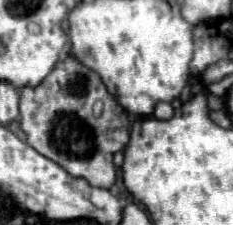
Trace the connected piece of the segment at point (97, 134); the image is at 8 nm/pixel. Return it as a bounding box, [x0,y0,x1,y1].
[19,55,129,189]

